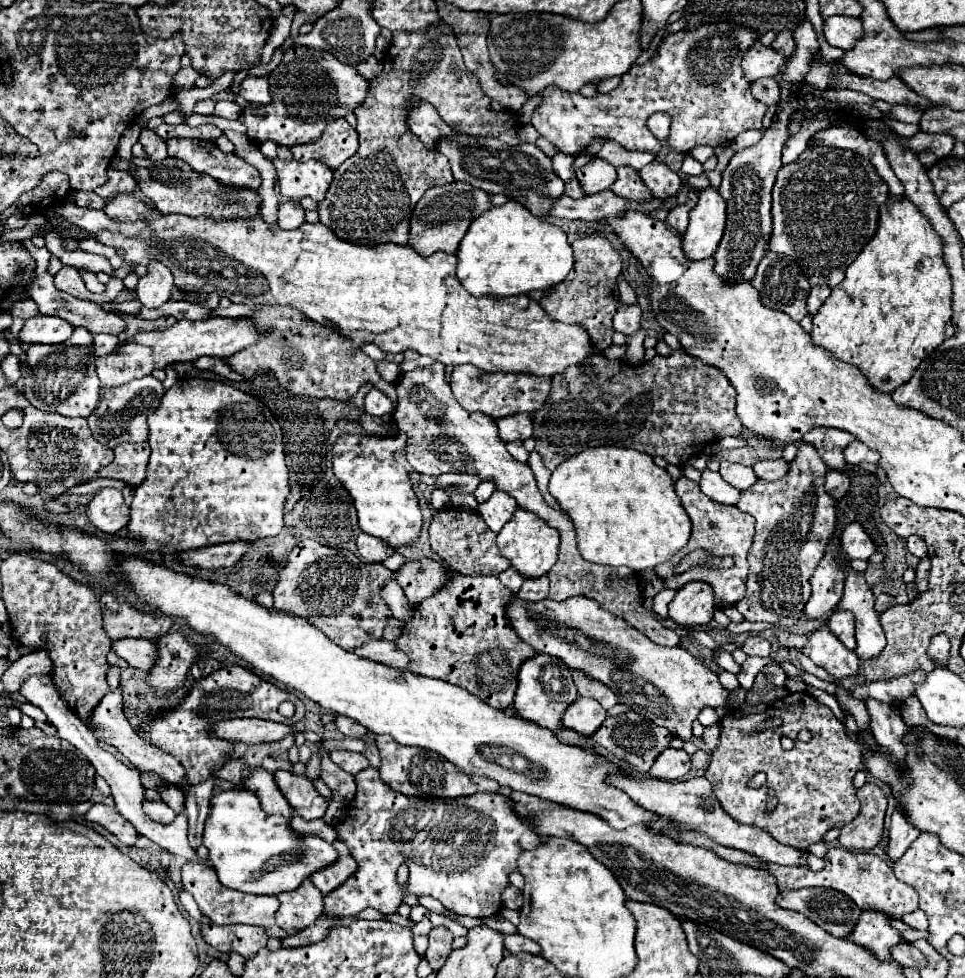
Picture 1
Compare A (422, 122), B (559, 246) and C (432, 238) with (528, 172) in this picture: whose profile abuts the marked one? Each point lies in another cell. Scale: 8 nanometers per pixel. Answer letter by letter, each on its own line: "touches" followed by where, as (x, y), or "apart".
A: touches (445, 137)
B: touches (529, 210)
C: touches (474, 186)

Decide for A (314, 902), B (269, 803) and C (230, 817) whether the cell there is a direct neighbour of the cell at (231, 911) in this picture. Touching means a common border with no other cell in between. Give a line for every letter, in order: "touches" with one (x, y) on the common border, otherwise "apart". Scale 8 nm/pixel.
A: touches (275, 918)
B: apart
C: touches (235, 888)

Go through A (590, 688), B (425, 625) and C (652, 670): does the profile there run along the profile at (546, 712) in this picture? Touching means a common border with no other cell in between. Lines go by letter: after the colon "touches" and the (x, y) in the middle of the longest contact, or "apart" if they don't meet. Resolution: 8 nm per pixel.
A: touches (574, 683)
B: touches (518, 673)
C: touches (557, 659)

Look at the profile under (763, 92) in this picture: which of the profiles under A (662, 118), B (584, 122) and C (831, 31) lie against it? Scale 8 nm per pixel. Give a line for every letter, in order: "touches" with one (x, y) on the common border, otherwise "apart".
A: apart
B: touches (756, 98)
C: apart

